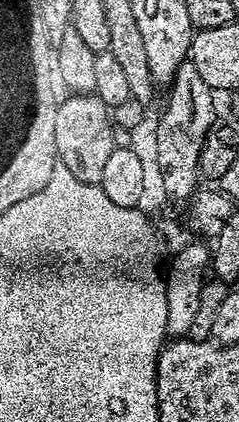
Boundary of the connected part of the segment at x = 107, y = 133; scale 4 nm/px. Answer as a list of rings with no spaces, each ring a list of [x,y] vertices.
[[[95,94],[69,95],[56,112],[55,139],[59,163],[80,182],[101,183],[105,163],[114,149],[114,122],[109,115],[109,108]]]

